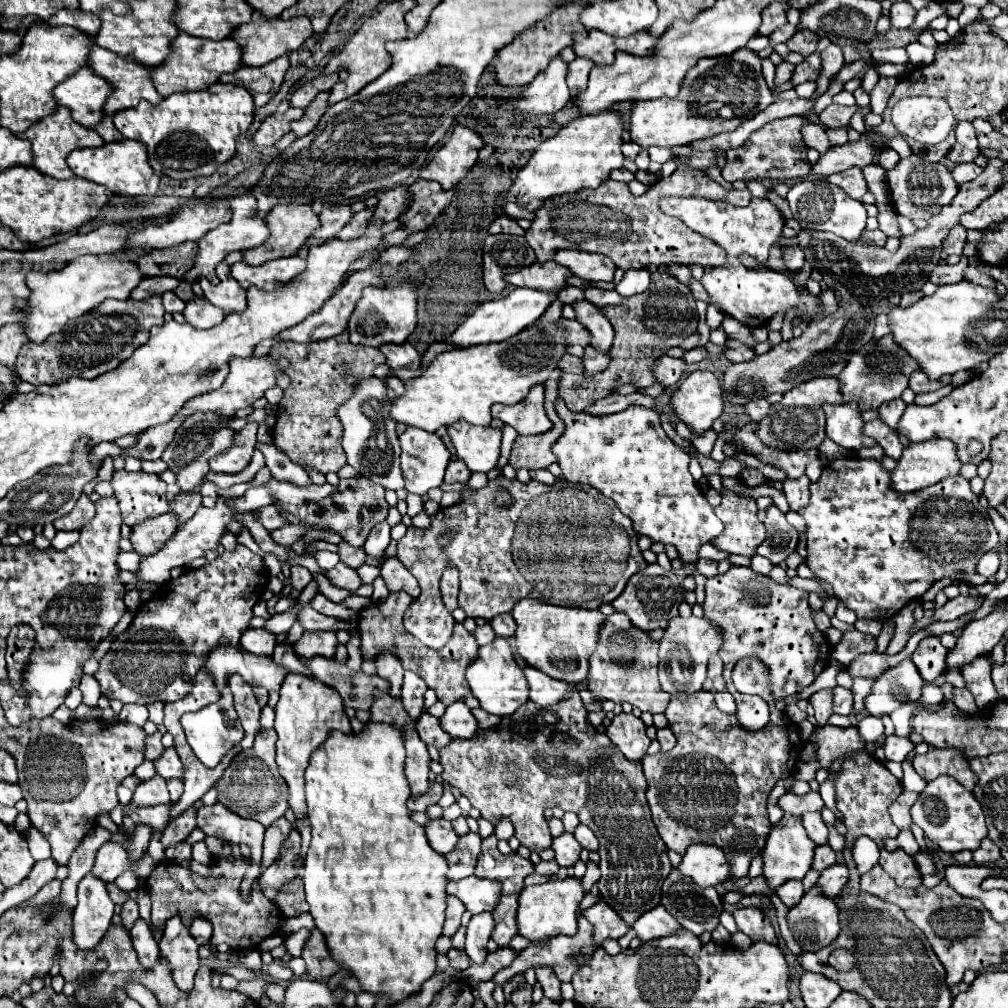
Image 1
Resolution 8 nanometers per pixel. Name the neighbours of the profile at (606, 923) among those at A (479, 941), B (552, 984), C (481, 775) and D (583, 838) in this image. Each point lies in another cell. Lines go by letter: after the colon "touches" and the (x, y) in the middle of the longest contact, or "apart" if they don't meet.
A: apart
B: apart
C: touches (616, 912)
D: apart

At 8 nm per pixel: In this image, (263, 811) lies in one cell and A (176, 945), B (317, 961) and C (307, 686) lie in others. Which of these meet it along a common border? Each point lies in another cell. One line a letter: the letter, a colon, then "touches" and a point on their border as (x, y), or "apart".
A: apart
B: apart
C: touches (279, 769)

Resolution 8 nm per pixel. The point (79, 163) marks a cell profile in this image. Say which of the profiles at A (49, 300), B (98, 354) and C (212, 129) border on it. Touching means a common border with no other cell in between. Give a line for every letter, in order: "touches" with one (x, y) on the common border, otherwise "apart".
A: apart
B: apart
C: touches (146, 153)

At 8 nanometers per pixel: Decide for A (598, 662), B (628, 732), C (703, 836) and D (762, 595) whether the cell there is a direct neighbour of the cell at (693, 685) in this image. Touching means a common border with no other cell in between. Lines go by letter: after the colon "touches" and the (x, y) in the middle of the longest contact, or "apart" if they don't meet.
A: touches (657, 673)
B: apart
C: touches (686, 693)
D: touches (719, 628)

